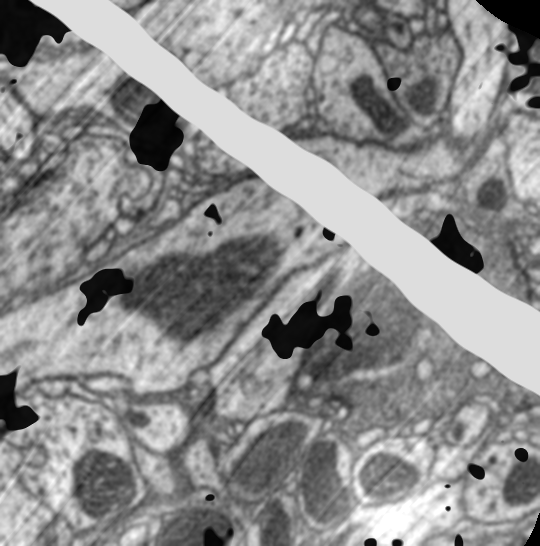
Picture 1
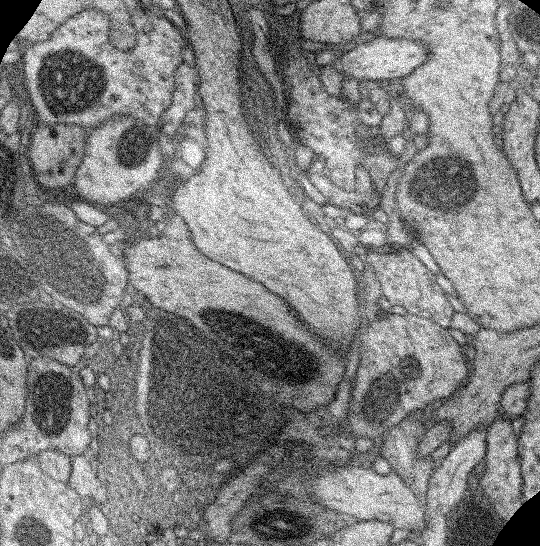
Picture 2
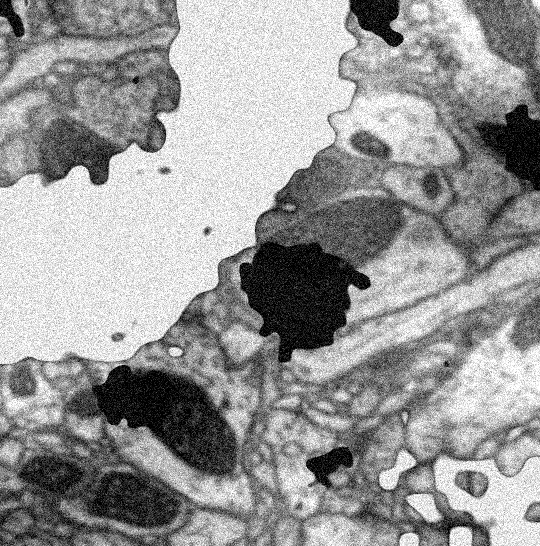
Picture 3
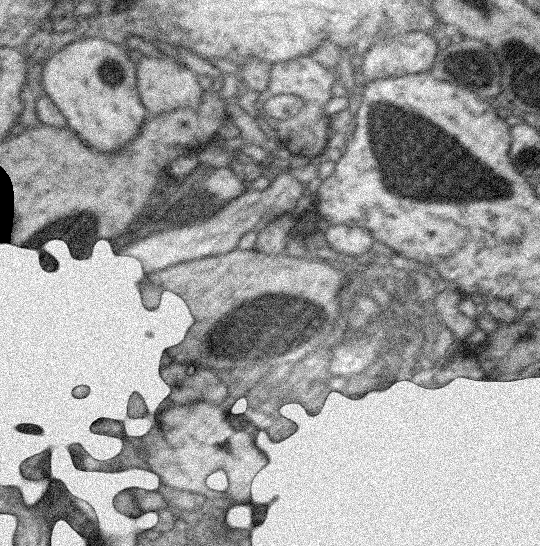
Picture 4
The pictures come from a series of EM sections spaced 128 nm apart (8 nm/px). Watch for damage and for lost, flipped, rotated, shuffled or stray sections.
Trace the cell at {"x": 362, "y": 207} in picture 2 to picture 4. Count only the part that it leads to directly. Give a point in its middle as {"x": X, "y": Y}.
{"x": 306, "y": 135}

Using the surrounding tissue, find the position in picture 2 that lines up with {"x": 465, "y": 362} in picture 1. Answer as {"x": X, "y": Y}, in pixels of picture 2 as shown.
{"x": 140, "y": 498}

